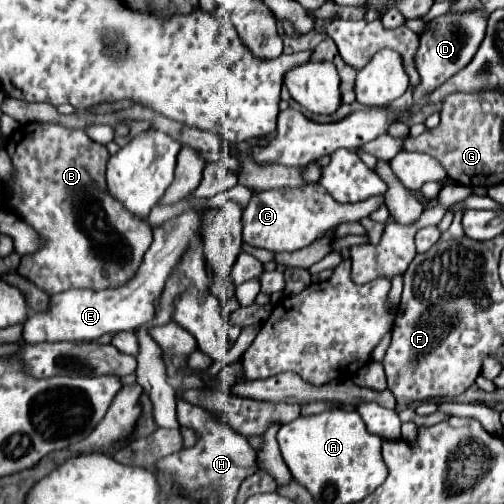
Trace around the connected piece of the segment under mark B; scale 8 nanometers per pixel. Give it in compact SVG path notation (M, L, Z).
M33 122L25 126L25 132L21 136L13 136L7 140L7 152L15 166L15 178L5 188L7 202L13 208L13 214L23 218L45 238L45 246L37 254L21 258L21 266L17 272L49 296L69 288L119 288L133 280L147 248L151 246L153 230L147 226L145 220L137 220L127 210L123 210L123 206L107 192L107 148L93 142L85 130L65 128L51 122Z

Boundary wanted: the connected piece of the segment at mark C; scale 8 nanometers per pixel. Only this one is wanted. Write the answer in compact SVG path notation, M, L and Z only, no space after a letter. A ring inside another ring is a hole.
M319 184L263 190L255 194L243 210L243 242L269 252L295 252L309 246L343 222L355 222L369 216L375 208L379 208L379 204L383 204L383 196L373 196L371 200L359 204L335 204L335 200L331 200L331 196L327 196Z

